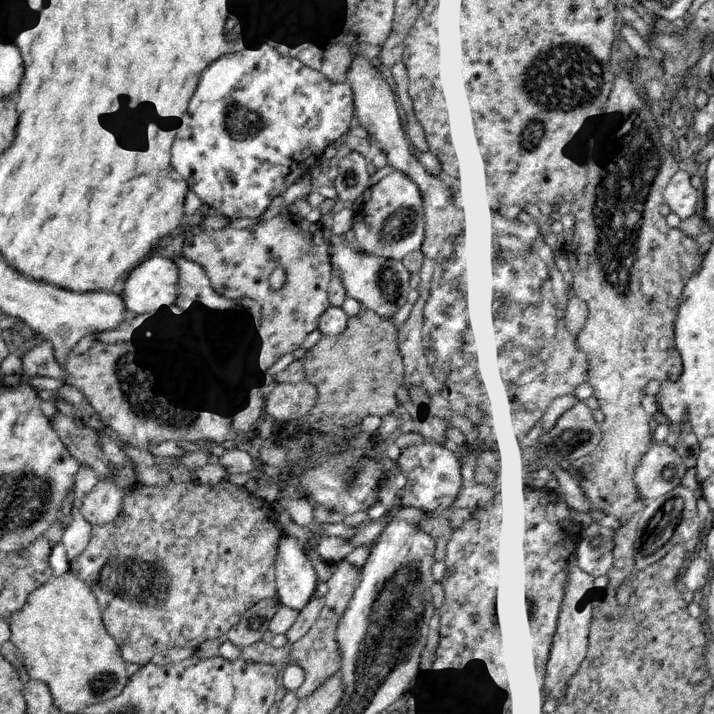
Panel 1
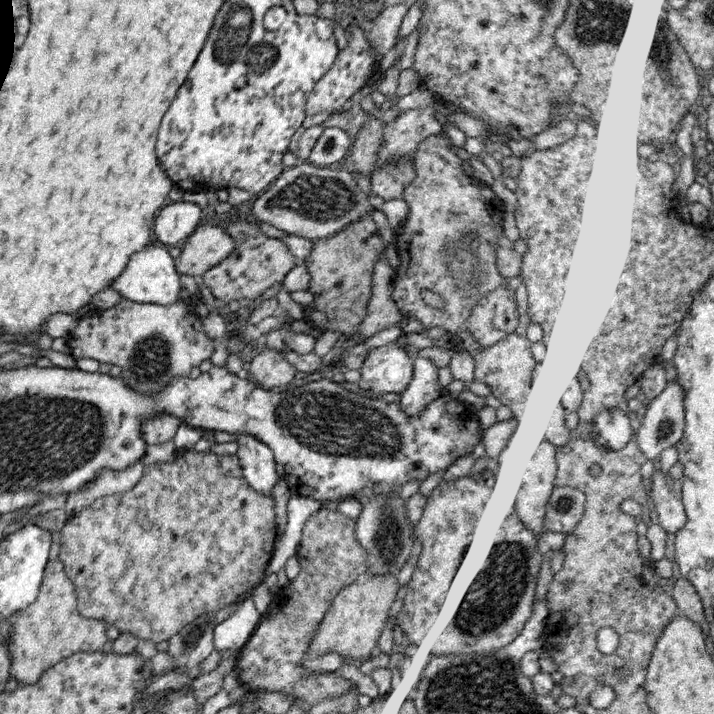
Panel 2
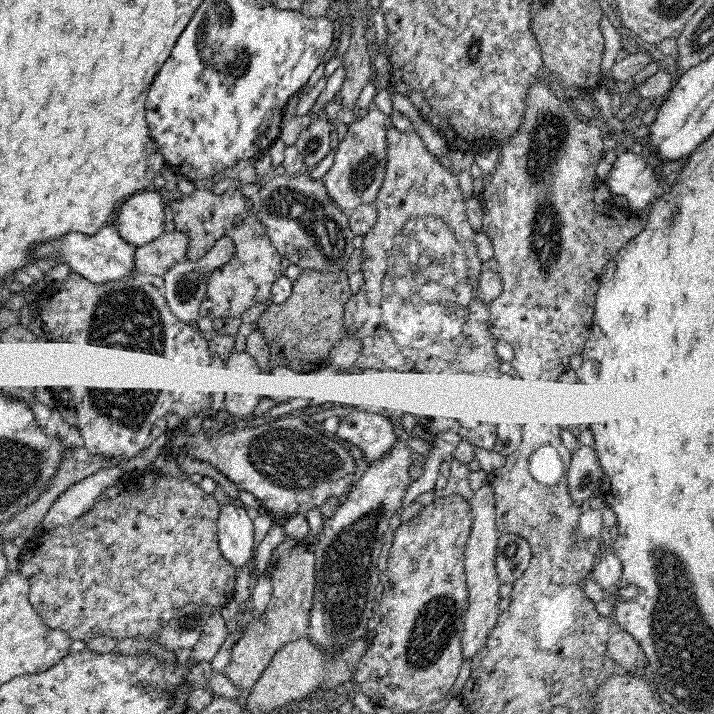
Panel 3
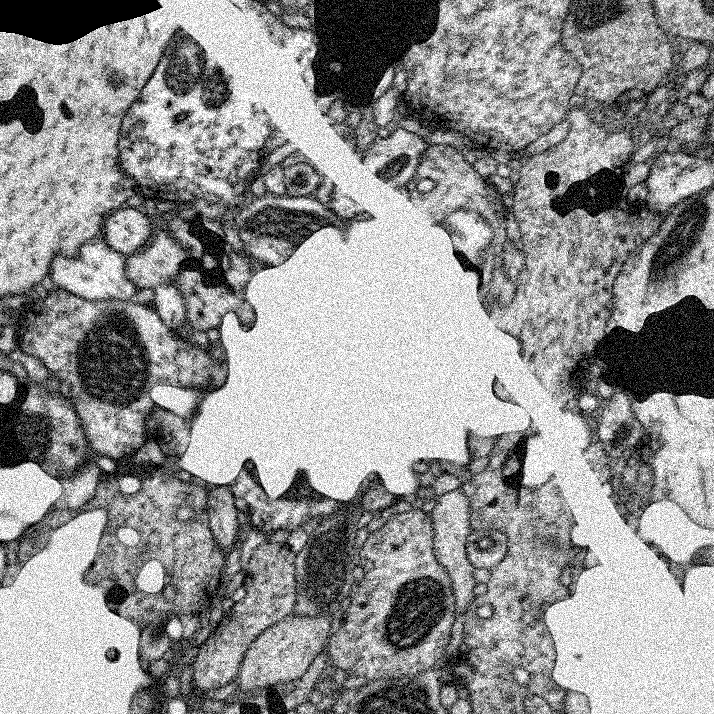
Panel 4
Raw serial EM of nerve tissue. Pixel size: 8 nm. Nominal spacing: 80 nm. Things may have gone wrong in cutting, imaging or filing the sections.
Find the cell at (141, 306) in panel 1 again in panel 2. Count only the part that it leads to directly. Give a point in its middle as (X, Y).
(175, 223)

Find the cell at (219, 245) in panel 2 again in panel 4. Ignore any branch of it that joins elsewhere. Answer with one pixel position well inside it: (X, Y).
(157, 265)

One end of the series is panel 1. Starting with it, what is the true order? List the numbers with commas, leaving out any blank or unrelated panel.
1, 3, 4, 2

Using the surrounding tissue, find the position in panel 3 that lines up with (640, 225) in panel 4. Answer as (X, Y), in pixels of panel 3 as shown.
(625, 230)

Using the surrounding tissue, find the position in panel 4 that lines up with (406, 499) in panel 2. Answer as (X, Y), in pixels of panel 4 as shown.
(348, 542)

